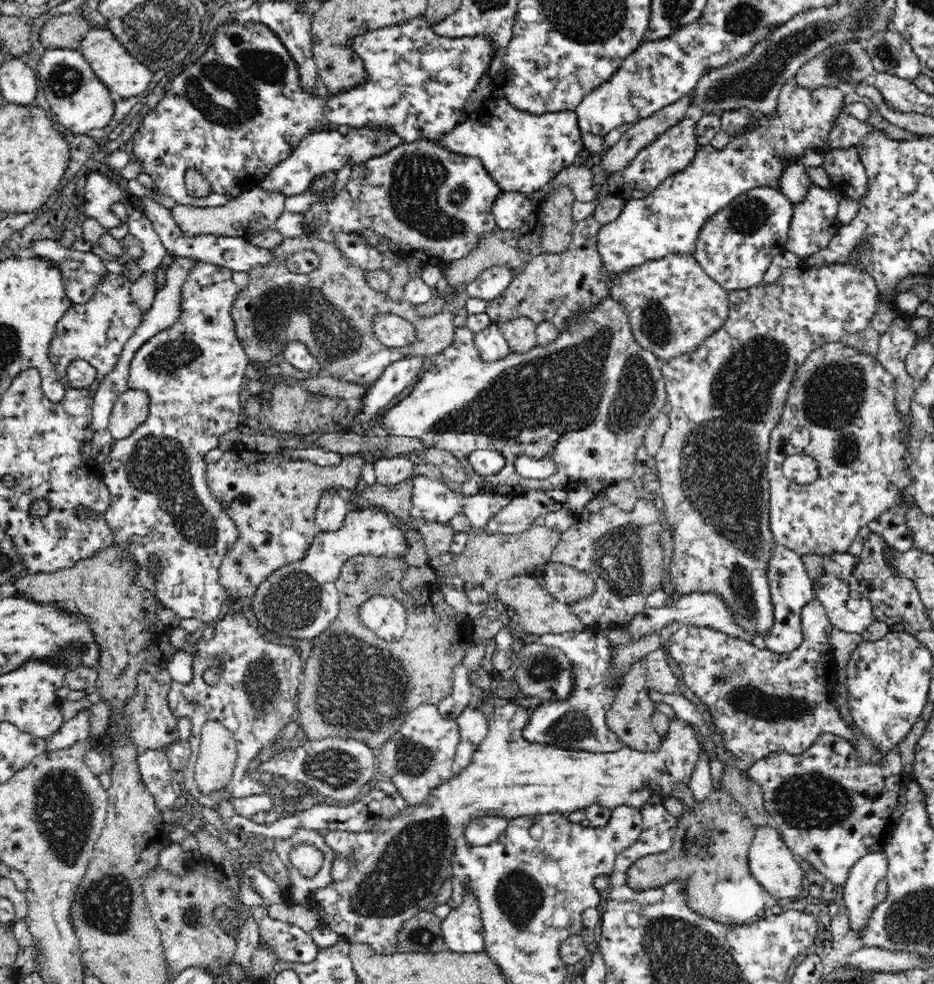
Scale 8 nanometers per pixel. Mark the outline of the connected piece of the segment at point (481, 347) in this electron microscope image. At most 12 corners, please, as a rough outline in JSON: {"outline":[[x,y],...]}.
{"outline":[[500,324],[475,334],[473,346],[482,362],[511,353]]}

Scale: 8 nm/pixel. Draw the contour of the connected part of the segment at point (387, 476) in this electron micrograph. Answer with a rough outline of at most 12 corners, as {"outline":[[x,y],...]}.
{"outline":[[408,455],[373,457],[377,482],[392,486],[411,480],[416,464]]}

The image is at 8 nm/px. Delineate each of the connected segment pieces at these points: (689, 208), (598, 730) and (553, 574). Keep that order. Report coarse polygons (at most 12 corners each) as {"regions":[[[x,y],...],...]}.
{"regions":[[[784,83],[600,227],[610,277],[693,254],[705,219],[830,148],[839,87]],[[603,632],[544,634],[574,663],[574,692],[538,701],[524,737],[618,753],[606,724],[620,682]],[[548,561],[530,572],[566,605],[593,594],[593,580]]]}

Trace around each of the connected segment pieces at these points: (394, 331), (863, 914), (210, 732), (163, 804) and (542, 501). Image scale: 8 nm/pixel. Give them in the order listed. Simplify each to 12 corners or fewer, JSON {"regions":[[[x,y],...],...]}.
{"regions":[[[392,313],[376,316],[379,342],[398,347],[413,339],[412,323]],[[885,852],[850,868],[841,896],[849,930],[861,929],[886,877]],[[216,721],[201,730],[196,786],[211,798],[230,782],[232,734]],[[144,750],[139,771],[160,809],[182,801],[164,750]],[[529,490],[510,499],[483,529],[518,534],[564,508],[568,490]]]}

